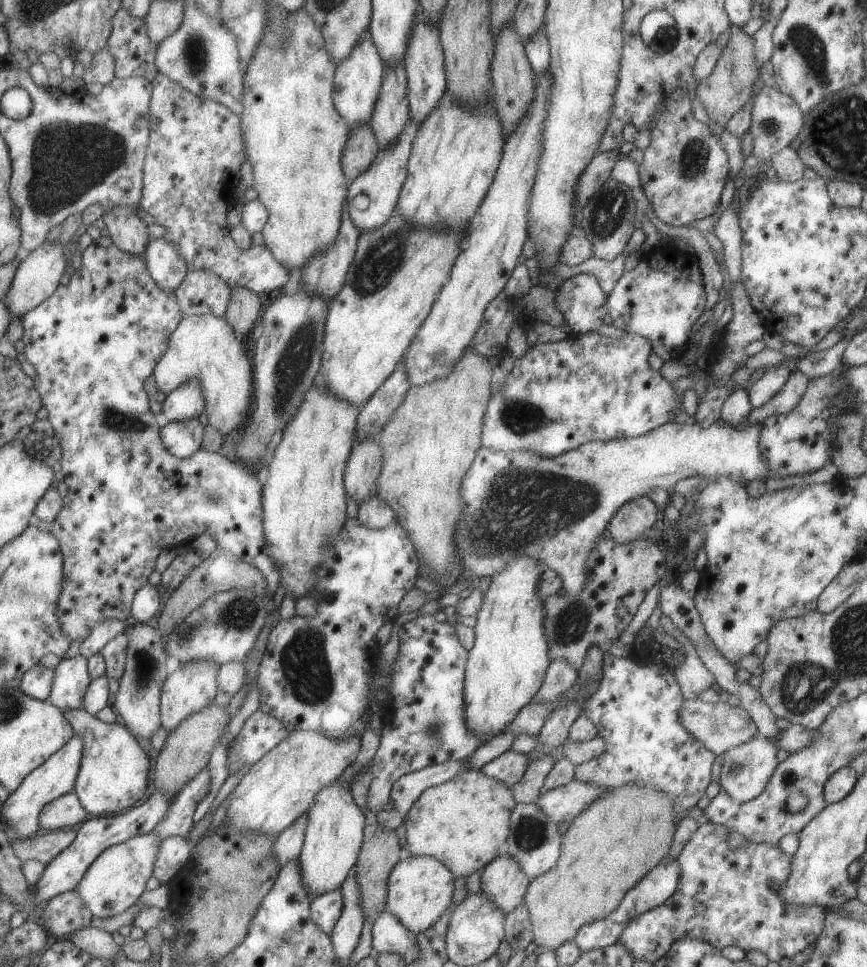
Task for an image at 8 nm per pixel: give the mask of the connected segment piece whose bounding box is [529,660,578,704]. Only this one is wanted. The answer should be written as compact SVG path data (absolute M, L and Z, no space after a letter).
M550 660L545 674L543 674L543 682L539 686L539 690L533 694L533 698L529 703L533 704L551 704L557 696L561 696L567 692L577 680L578 672L563 660Z

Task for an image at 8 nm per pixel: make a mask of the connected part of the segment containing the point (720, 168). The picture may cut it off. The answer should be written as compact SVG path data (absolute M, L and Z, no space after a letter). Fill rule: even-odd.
M685 94L685 96L679 97L677 99L668 98L665 100L665 108L662 110L661 114L655 119L655 126L650 130L650 141L649 146L643 151L643 160L641 164L638 164L637 174L639 175L639 186L647 198L649 204L651 204L652 211L655 216L661 222L665 224L670 224L671 226L688 226L691 222L695 220L701 220L701 218L707 218L711 216L717 206L719 206L719 196L721 196L721 190L725 186L725 181L728 179L728 170L727 170L727 155L723 151L721 139L717 136L714 136L706 124L703 124L695 119L692 113L691 108L691 94Z

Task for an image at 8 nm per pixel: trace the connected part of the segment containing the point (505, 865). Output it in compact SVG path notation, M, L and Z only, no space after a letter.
M502 852L484 866L480 876L480 893L483 898L491 900L503 916L507 916L523 902L529 880L519 870L517 862Z

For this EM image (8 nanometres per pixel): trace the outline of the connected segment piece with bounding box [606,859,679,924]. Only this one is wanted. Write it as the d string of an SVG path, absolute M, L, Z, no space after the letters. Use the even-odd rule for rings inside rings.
M675 859L667 865L656 864L625 892L617 908L609 912L606 918L611 922L625 924L629 918L650 911L675 892L678 880L679 866Z

